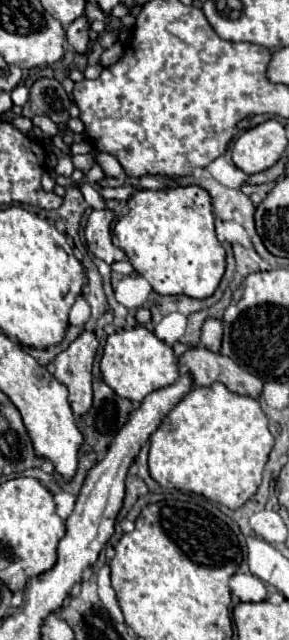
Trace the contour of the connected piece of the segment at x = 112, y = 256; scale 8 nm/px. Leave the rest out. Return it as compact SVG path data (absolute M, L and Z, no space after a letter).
M93 210L87 220L87 228L85 228L87 248L107 264L127 260L127 254L113 246L111 239L113 216L115 214L111 210Z

